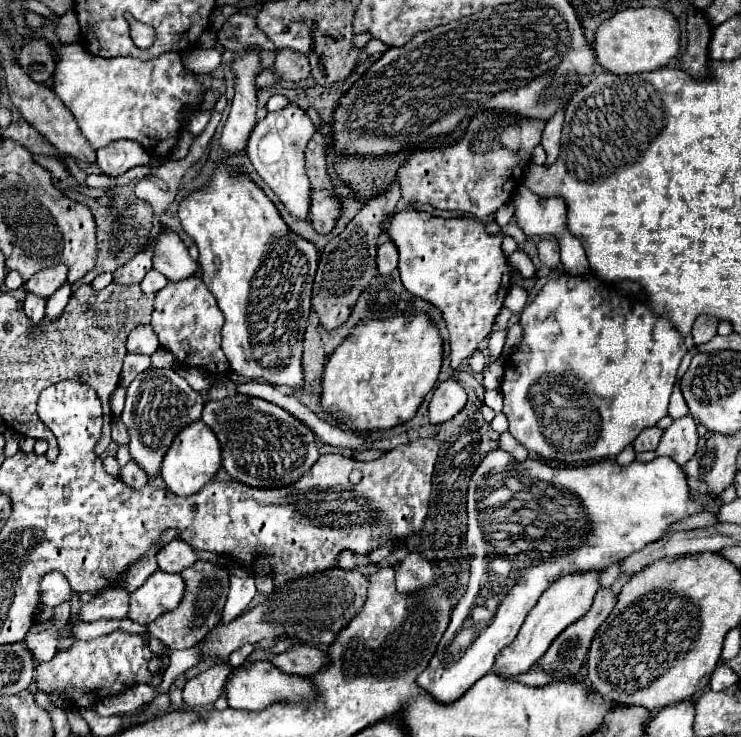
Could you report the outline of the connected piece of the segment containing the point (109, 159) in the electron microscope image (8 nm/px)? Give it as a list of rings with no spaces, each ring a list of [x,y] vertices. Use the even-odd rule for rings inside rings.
[[[115,141],[97,151],[97,165],[103,175],[119,177],[137,165],[149,165],[149,153],[135,141]]]

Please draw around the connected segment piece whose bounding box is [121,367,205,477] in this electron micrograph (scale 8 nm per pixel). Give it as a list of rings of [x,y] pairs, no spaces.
[[[155,369],[139,373],[127,389],[127,403],[121,413],[121,421],[131,429],[131,457],[137,465],[141,465],[151,477],[159,471],[165,451],[171,441],[187,423],[201,417],[203,397],[199,391],[191,389],[191,385],[173,369]]]

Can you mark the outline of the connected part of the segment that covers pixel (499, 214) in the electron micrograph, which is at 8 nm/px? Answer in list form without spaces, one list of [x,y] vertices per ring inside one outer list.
[[[511,204],[501,206],[494,214],[495,222],[500,227],[507,225],[514,217],[514,207]]]

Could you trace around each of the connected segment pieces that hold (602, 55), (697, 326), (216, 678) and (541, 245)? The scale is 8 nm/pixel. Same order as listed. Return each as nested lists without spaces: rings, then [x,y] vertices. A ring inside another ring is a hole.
[[[637,7],[637,9],[623,9],[605,21],[595,31],[593,49],[597,63],[615,73],[615,75],[631,75],[643,71],[655,71],[669,63],[679,51],[679,25],[677,19],[659,7]]]
[[[699,315],[693,323],[693,339],[695,339],[695,345],[703,345],[707,341],[711,341],[715,335],[717,335],[717,325],[719,321],[711,315]]]
[[[217,661],[213,663],[207,671],[199,673],[195,679],[187,681],[183,689],[183,701],[189,707],[209,707],[213,705],[225,685],[227,675],[231,673],[231,665],[227,661]]]
[[[541,239],[537,243],[537,249],[539,249],[541,263],[545,263],[547,267],[555,267],[559,263],[559,245],[557,245],[557,241]]]

